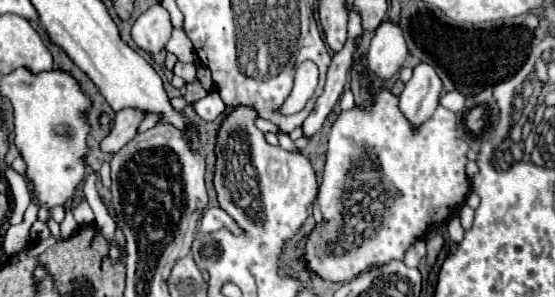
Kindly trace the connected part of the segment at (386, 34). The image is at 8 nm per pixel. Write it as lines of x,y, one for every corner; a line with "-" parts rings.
384,20
370,42
368,48
368,68
382,82
388,82
404,64
408,56
404,32
394,20

